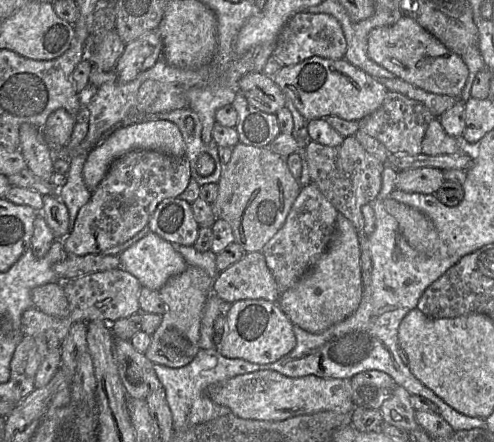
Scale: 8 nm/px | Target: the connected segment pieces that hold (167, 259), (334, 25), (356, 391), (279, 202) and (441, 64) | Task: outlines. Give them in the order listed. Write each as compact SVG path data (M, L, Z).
M153 232L118 256L121 269L135 276L142 287L156 291L188 267L176 246Z
M299 12L293 15L280 31L273 49L273 56L282 66L296 65L313 56L343 59L347 42L339 21L326 13Z
M369 370L351 377L352 400L356 407L379 409L398 387L388 374Z
M238 143L233 147L229 162L223 166L218 182L217 198L212 204L217 218L227 221L237 242L246 253L262 252L264 246L278 232L301 190L301 185L291 174L285 157L274 153L269 147L256 147Z
M402 16L396 23L373 29L368 36L369 57L398 77L427 92L460 97L469 70L462 56L449 50L414 19Z

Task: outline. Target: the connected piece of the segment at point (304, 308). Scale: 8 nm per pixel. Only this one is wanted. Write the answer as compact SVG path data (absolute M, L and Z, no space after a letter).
M339 213L335 233L327 250L295 284L281 294L278 304L293 325L317 334L352 315L362 296L359 237L352 222Z

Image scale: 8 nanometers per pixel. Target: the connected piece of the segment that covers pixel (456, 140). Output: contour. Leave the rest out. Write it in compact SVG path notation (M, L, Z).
M438 119L432 120L422 141L421 151L426 155L471 153L472 146L461 137L448 135Z

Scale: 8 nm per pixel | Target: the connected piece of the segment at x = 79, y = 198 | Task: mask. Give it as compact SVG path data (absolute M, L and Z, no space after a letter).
M82 154L70 160L67 172L67 183L62 187L56 187L56 194L67 207L69 212L69 233L73 228L77 214L91 198L91 192L87 189L83 178L83 167L88 155Z

